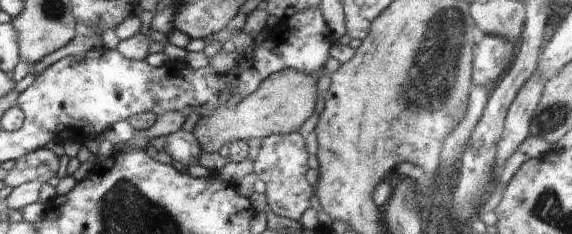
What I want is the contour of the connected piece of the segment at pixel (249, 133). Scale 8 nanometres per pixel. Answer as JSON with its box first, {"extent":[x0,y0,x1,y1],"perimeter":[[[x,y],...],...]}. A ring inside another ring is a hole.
{"extent":[193,57,340,152],"perimeter":[[[329,57],[318,74],[302,74],[298,70],[286,69],[275,72],[265,78],[254,94],[243,98],[234,108],[214,107],[208,109],[210,114],[204,114],[194,126],[193,135],[198,140],[201,150],[218,152],[224,145],[234,140],[263,138],[268,135],[283,135],[298,132],[302,125],[312,116],[316,98],[318,98],[318,80],[322,74],[332,74],[340,68],[340,63]]]}

